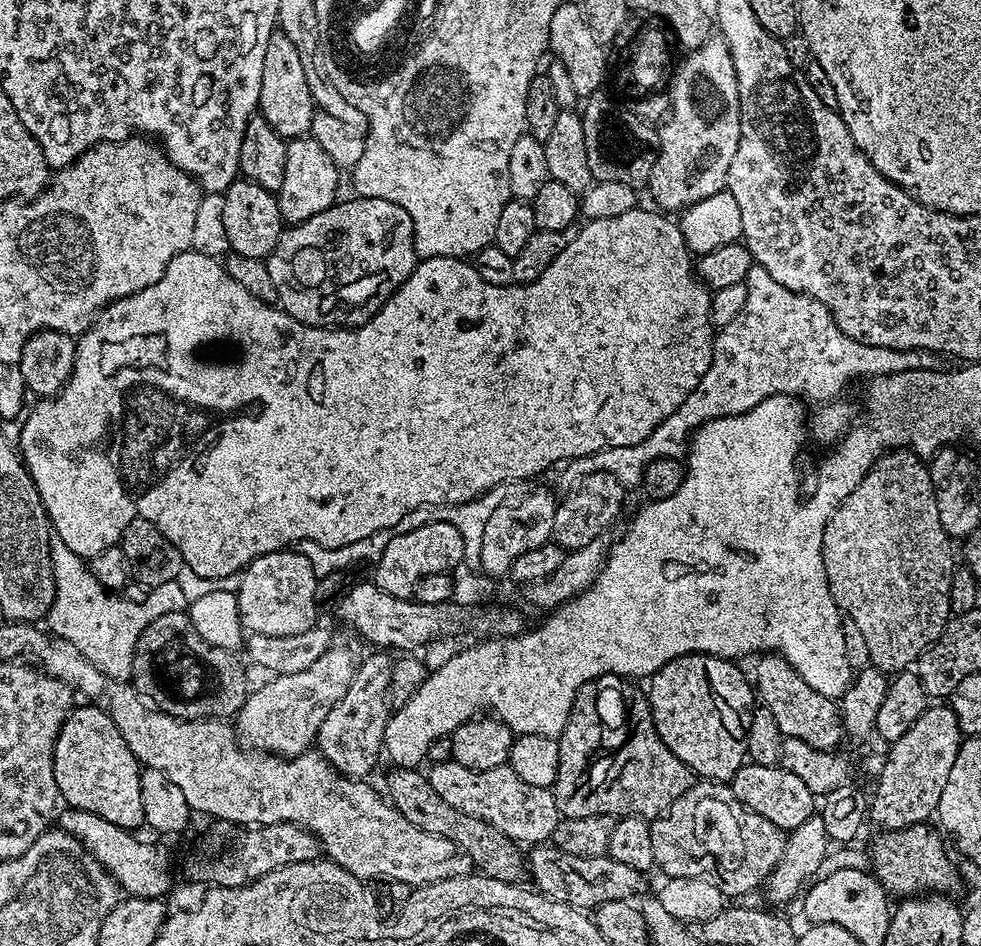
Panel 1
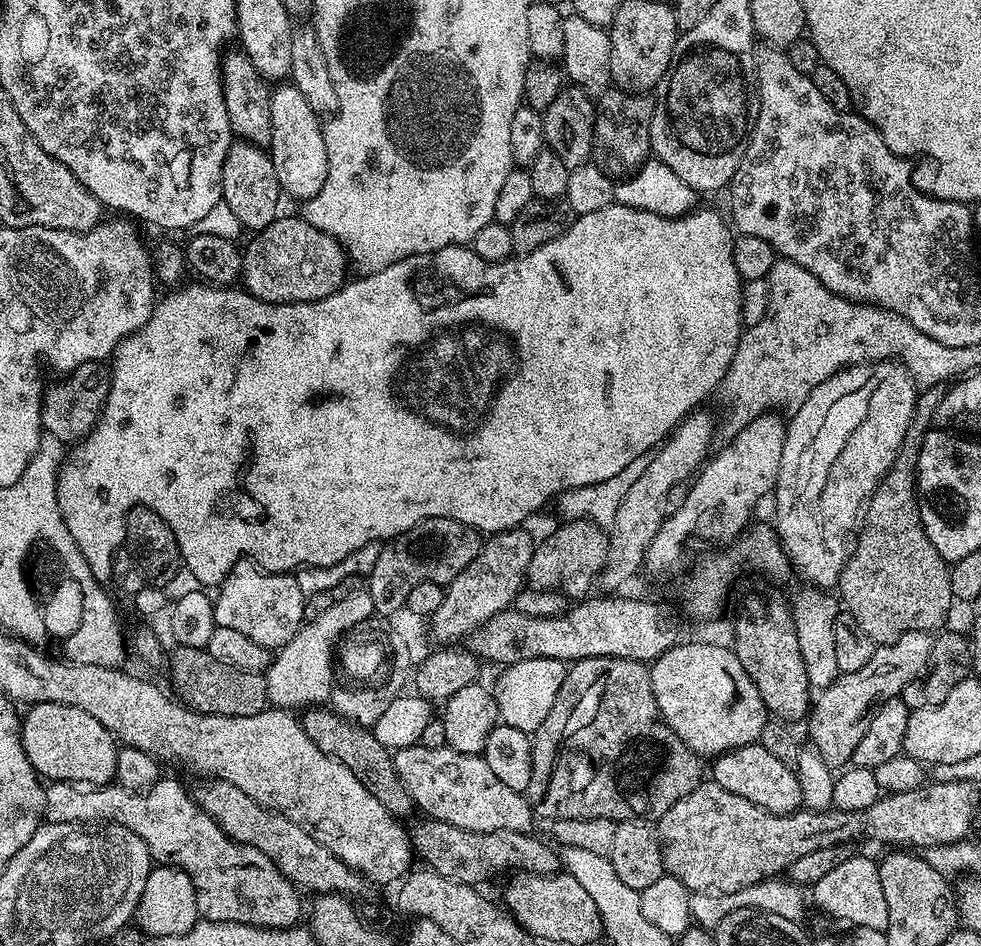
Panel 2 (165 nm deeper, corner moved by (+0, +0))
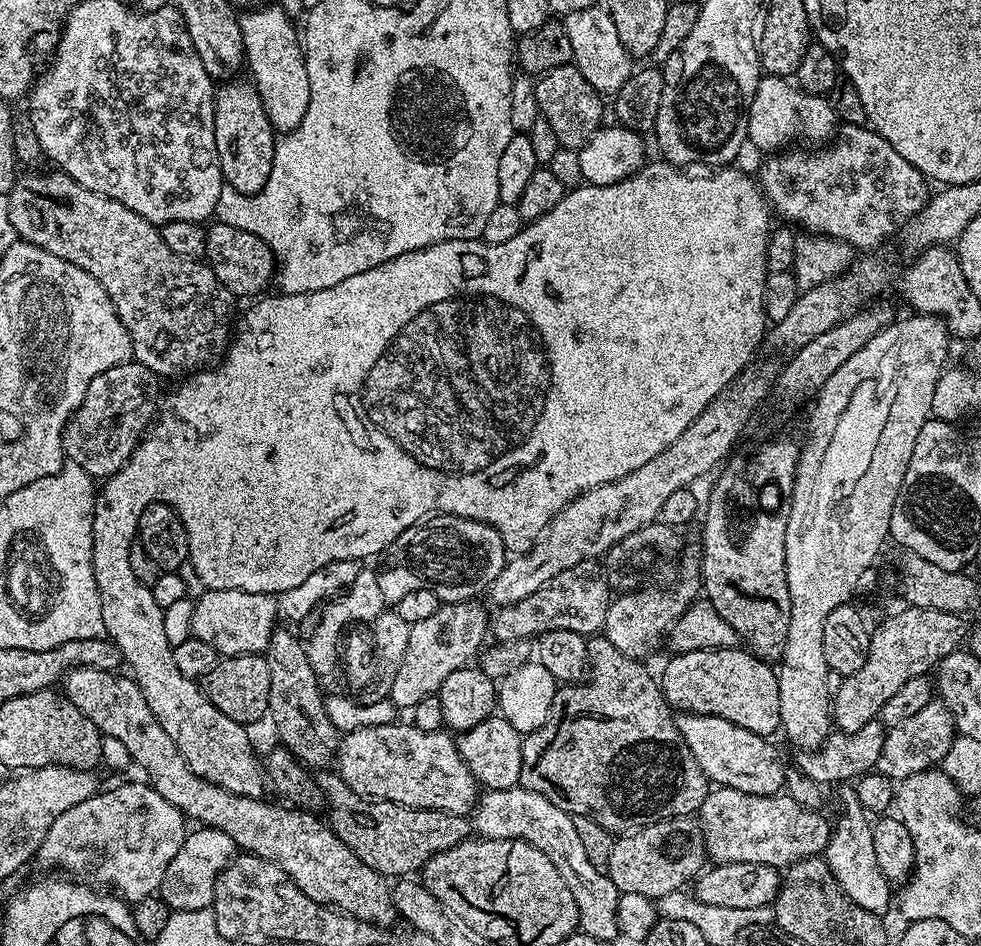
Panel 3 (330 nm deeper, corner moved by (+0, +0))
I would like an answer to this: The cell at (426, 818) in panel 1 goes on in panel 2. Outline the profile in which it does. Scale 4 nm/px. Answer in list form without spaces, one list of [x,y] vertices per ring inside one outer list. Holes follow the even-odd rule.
[[[326,706],[307,709],[300,721],[307,737],[327,756],[342,762],[342,766],[346,766],[346,770],[350,770],[350,774],[354,774],[354,778],[358,778],[358,782],[362,782],[362,786],[366,786],[366,790],[370,790],[370,794],[374,794],[374,798],[378,798],[378,802],[386,806],[391,816],[405,818],[404,816],[414,812],[414,805],[406,786],[402,786],[402,782],[396,777],[393,753],[384,748],[382,742],[378,742],[371,727],[351,724],[349,720],[342,719],[333,709]]]

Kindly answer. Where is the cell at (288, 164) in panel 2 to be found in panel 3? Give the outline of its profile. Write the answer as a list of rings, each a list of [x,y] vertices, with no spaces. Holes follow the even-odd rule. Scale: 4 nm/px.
[[[276,2],[265,8],[257,6],[240,16],[247,71],[252,71],[251,79],[273,128],[284,134],[298,127],[310,106],[310,78],[306,78],[304,46],[297,25],[295,28],[292,24],[295,24],[293,17],[287,16]]]

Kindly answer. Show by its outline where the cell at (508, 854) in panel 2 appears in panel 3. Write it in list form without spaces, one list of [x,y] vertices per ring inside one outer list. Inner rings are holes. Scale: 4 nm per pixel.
[[[320,770],[315,774],[315,787],[318,792],[320,788],[328,803],[328,827],[348,843],[350,850],[354,850],[354,854],[358,854],[370,870],[380,871],[385,878],[411,877],[419,873],[426,861],[434,858],[434,854],[450,850],[450,846],[458,846],[473,835],[472,821],[468,816],[429,808],[411,808],[389,800],[370,800],[354,794],[354,790],[350,790],[350,786],[346,786],[335,771]]]

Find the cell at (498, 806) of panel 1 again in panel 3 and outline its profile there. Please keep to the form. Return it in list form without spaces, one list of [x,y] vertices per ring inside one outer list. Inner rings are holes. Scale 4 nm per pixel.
[[[411,722],[400,723],[366,726],[353,732],[343,733],[335,754],[335,771],[346,782],[346,786],[350,786],[350,790],[354,790],[354,794],[367,799],[389,800],[411,808],[429,808],[459,816],[468,816],[476,806],[478,785],[470,774],[466,762],[462,760],[462,754],[458,754],[455,739],[444,730],[427,732],[418,730]]]

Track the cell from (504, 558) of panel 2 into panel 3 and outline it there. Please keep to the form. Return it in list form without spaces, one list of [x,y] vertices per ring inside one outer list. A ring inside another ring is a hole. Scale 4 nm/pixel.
[[[474,600],[457,604],[446,602],[429,618],[412,624],[406,655],[394,678],[389,696],[397,709],[411,710],[424,698],[439,693],[447,675],[469,665],[477,657],[485,643],[485,636],[488,636],[490,620],[488,613],[476,603]]]

